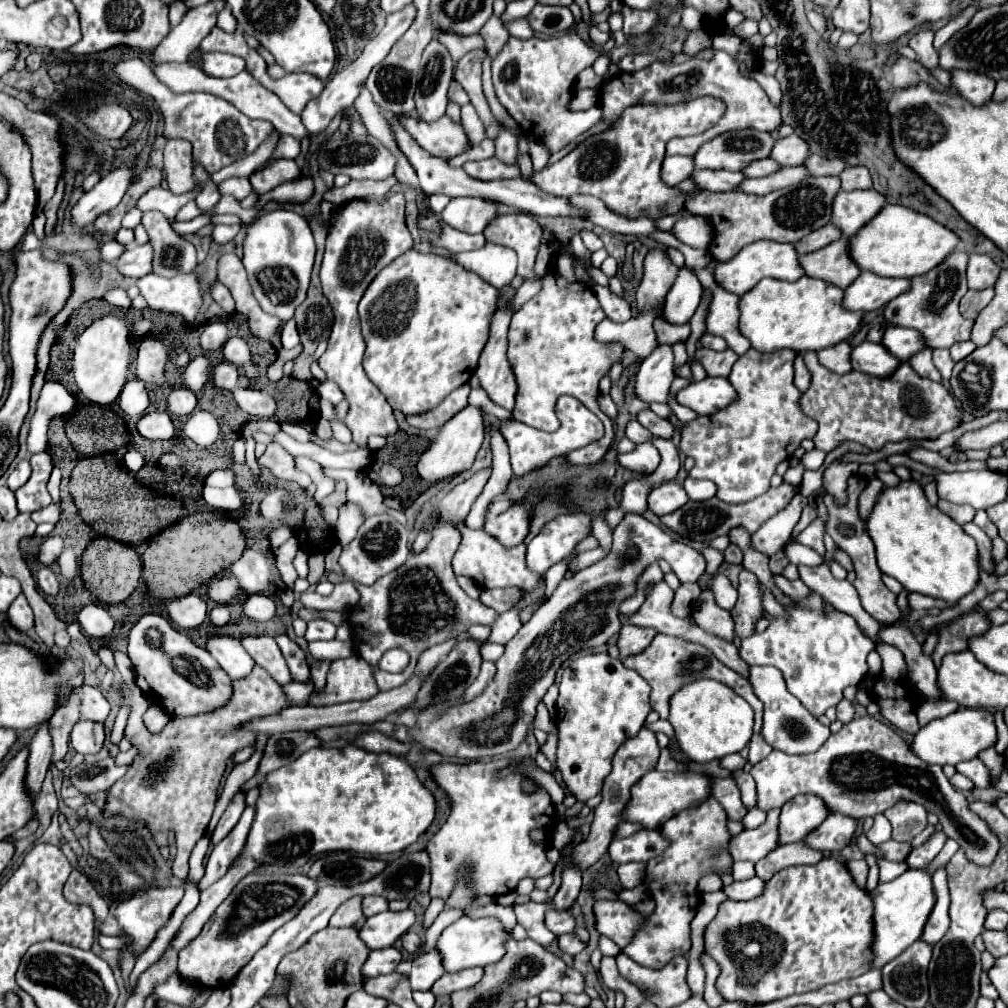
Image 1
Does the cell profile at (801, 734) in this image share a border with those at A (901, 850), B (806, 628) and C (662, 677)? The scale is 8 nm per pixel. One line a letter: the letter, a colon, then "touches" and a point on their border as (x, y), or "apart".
A: apart
B: touches (787, 687)
C: touches (759, 700)

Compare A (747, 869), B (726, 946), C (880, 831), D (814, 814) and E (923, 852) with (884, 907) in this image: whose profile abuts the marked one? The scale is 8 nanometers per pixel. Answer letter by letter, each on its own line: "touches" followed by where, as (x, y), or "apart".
A: apart
B: touches (873, 930)
C: apart
D: apart
E: touches (917, 868)

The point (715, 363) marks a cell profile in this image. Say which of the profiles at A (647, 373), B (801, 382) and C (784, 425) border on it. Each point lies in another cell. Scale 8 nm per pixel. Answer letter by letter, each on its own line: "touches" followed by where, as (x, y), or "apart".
A: apart
B: apart
C: touches (732, 366)

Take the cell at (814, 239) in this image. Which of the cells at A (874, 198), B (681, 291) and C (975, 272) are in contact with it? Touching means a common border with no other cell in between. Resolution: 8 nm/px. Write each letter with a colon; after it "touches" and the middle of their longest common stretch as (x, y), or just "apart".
A: touches (838, 227)
B: apart
C: apart

